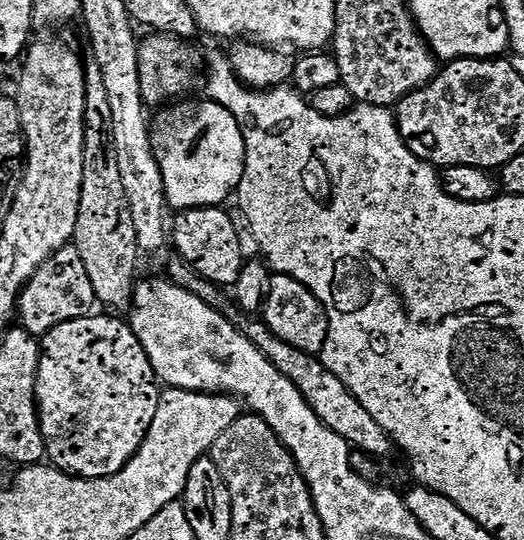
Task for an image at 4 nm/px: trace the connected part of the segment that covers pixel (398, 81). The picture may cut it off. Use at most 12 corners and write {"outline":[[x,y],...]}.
{"outline":[[370,16],[333,37],[352,101],[387,108],[437,71],[412,16]]}

